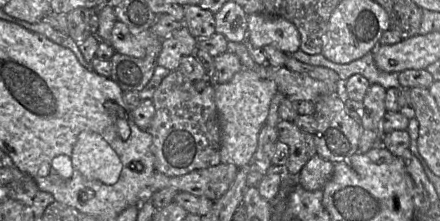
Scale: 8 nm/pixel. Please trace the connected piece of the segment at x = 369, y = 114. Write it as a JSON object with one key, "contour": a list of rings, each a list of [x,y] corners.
{"contour":[[[371,84],[364,99],[364,116],[361,120],[363,129],[374,131],[378,136],[378,144],[382,144],[382,139],[386,134],[383,127],[383,117],[385,108],[386,89],[379,84]]]}

